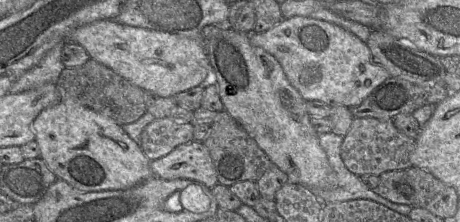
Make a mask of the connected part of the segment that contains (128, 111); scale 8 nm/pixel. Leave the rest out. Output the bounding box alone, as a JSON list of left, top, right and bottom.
[56,59,147,126]

